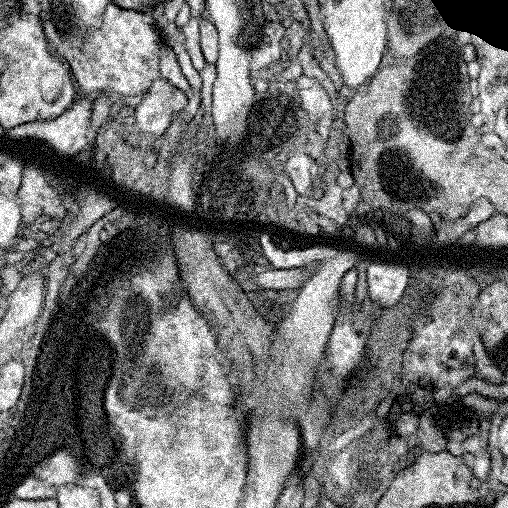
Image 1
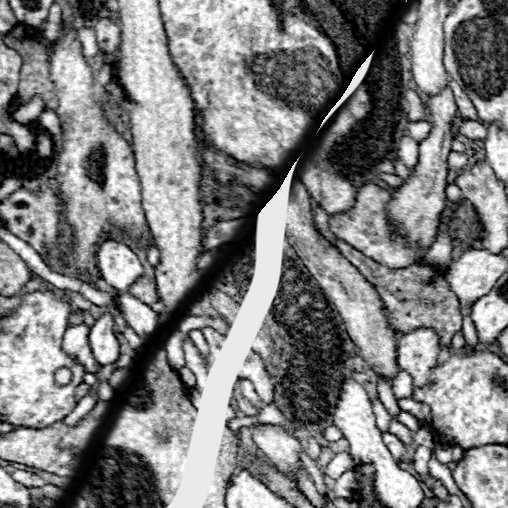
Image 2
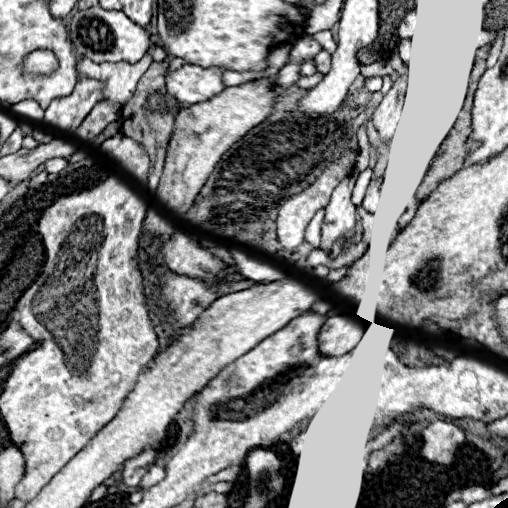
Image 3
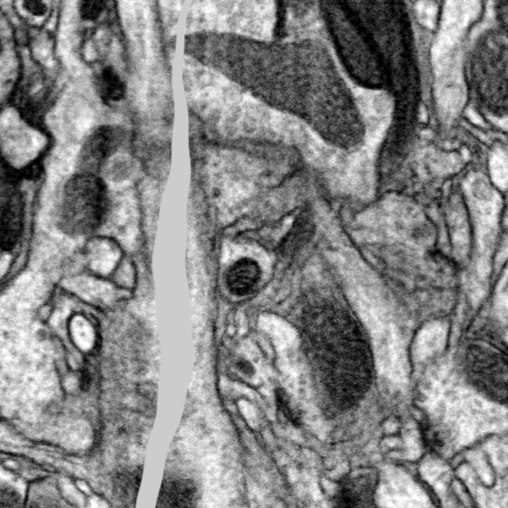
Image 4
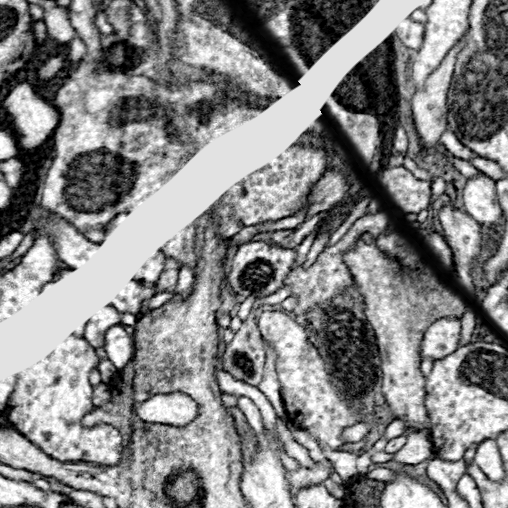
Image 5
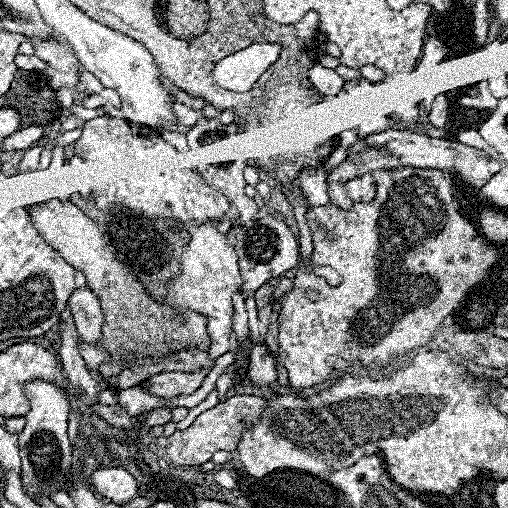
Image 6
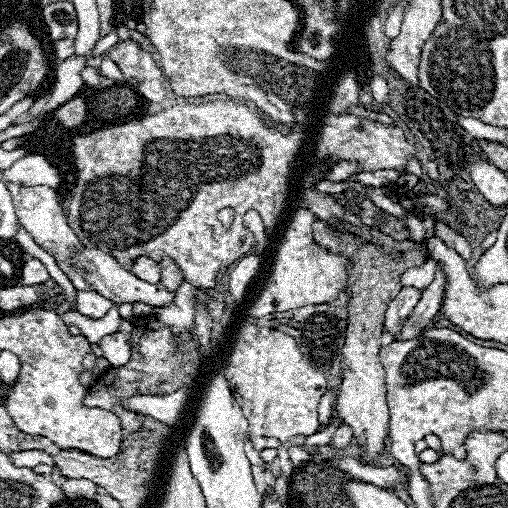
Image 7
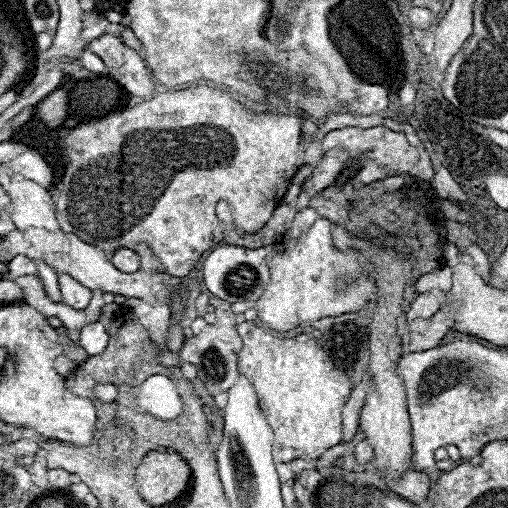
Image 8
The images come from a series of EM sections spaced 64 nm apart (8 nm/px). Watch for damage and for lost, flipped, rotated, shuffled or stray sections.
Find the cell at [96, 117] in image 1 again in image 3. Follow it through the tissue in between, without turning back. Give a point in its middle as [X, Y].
[120, 81]

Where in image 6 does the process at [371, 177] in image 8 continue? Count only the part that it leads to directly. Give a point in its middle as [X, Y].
[223, 383]

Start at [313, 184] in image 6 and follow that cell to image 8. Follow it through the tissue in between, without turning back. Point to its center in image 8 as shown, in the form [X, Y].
[156, 318]

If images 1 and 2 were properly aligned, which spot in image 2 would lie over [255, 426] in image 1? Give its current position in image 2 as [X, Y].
[176, 83]

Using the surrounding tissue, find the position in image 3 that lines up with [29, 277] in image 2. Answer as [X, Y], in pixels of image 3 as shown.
[435, 421]

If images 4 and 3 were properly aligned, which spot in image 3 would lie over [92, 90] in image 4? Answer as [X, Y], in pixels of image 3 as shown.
[187, 449]

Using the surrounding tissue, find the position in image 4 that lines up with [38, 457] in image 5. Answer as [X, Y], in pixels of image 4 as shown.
[7, 435]

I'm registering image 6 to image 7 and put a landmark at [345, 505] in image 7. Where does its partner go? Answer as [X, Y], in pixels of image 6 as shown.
[2, 105]

